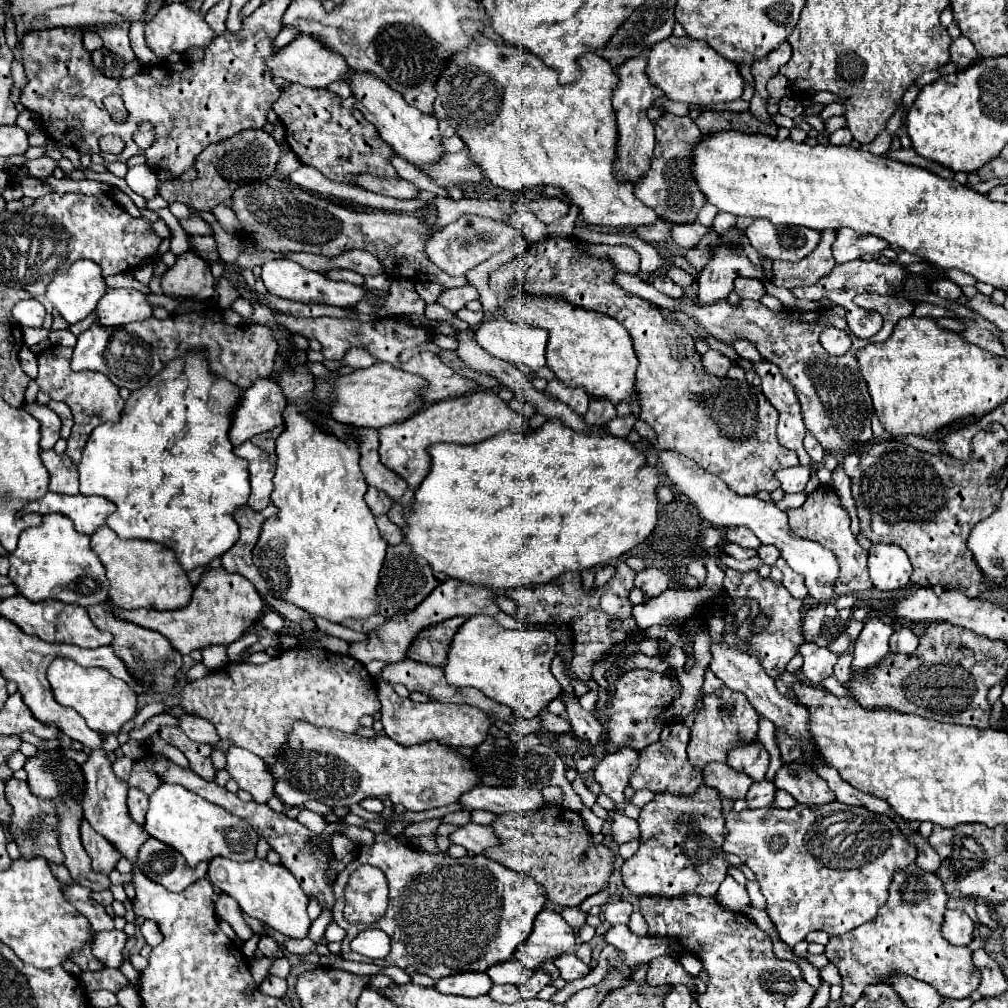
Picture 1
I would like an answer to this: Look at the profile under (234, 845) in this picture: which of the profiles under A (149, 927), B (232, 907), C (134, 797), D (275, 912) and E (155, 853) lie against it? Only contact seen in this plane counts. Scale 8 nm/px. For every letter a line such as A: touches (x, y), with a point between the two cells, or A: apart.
A: apart
B: apart
C: touches (146, 811)
D: touches (232, 859)
E: touches (178, 852)

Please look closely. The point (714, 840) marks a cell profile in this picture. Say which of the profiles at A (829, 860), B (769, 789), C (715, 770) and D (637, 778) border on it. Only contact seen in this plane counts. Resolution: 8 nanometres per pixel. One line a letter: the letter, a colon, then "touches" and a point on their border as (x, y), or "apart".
A: touches (724, 833)
B: apart
C: touches (713, 787)
D: touches (678, 794)

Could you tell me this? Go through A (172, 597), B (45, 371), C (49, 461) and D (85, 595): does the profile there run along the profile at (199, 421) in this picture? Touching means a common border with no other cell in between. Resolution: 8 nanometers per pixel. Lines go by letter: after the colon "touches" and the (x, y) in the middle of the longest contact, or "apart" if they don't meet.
A: touches (151, 541)
B: touches (97, 426)
C: touches (78, 478)
D: apart

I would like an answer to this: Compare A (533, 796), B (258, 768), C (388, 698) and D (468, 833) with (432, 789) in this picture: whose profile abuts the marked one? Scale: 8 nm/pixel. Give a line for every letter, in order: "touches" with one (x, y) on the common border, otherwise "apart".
A: touches (468, 791)
B: touches (274, 779)
C: touches (417, 743)
D: apart

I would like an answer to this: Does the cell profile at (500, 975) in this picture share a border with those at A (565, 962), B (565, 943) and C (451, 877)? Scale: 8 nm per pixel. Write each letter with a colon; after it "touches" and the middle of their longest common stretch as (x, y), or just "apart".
A: apart
B: touches (523, 964)
C: touches (499, 961)

